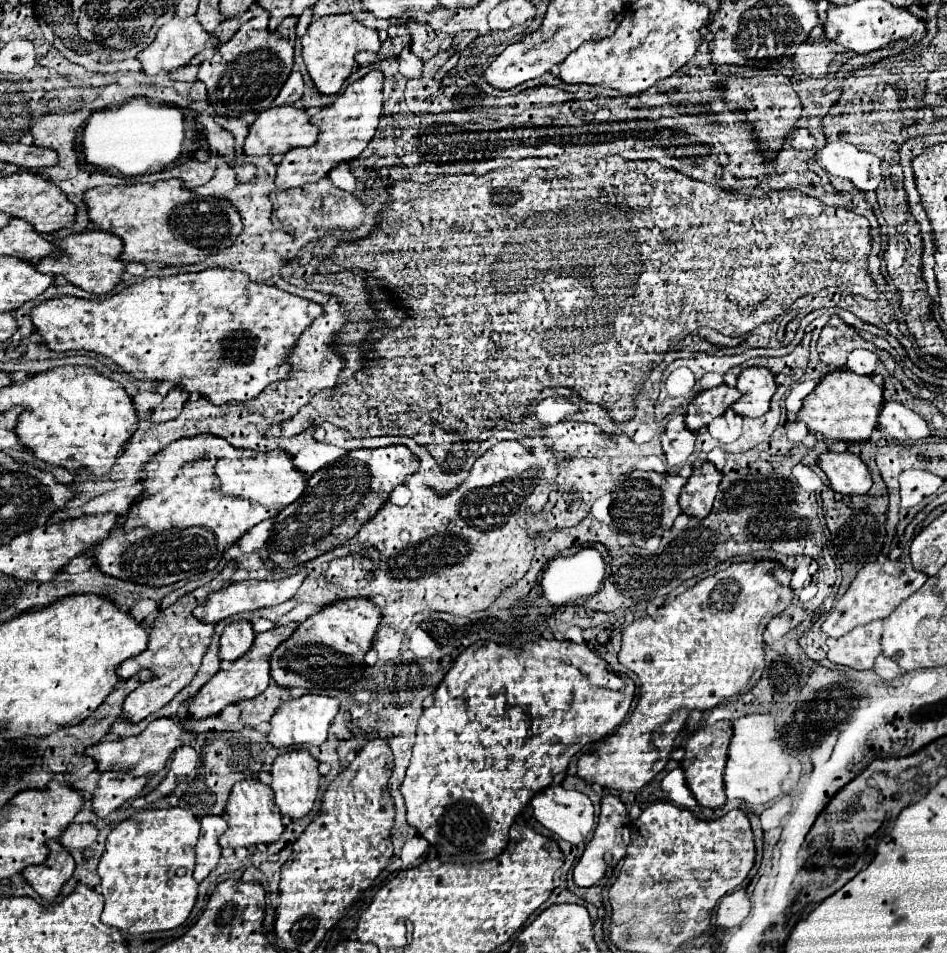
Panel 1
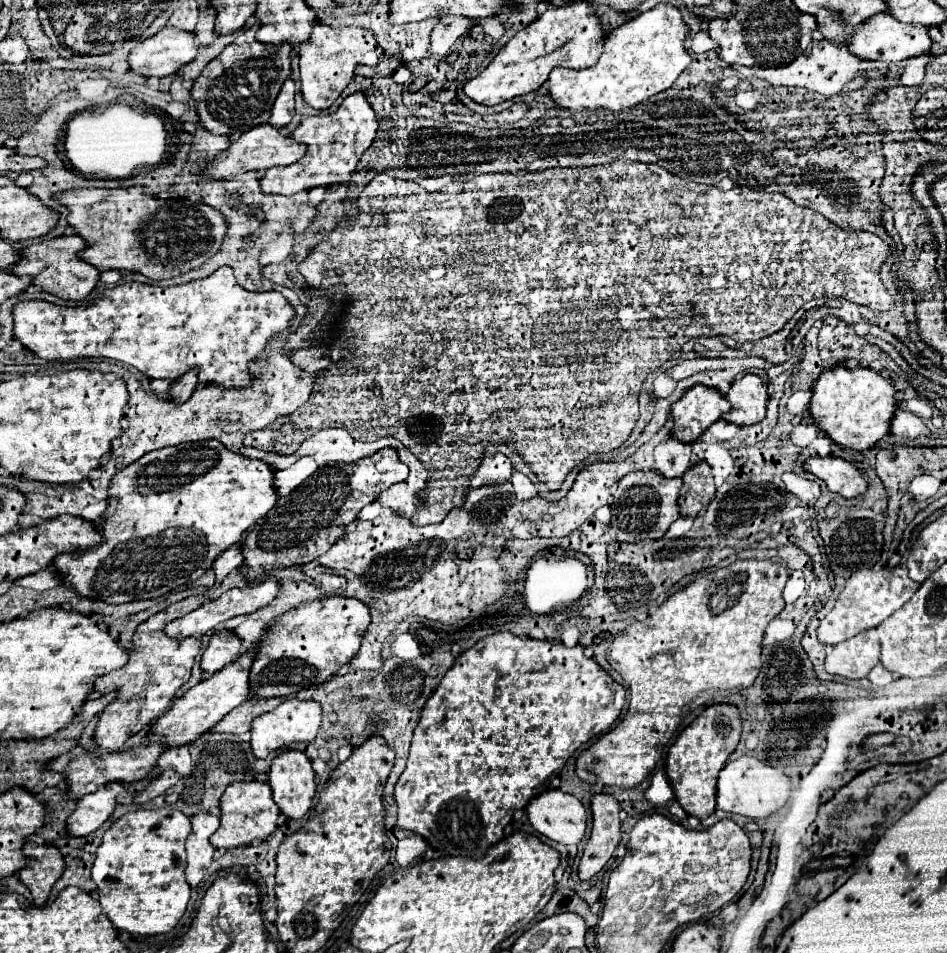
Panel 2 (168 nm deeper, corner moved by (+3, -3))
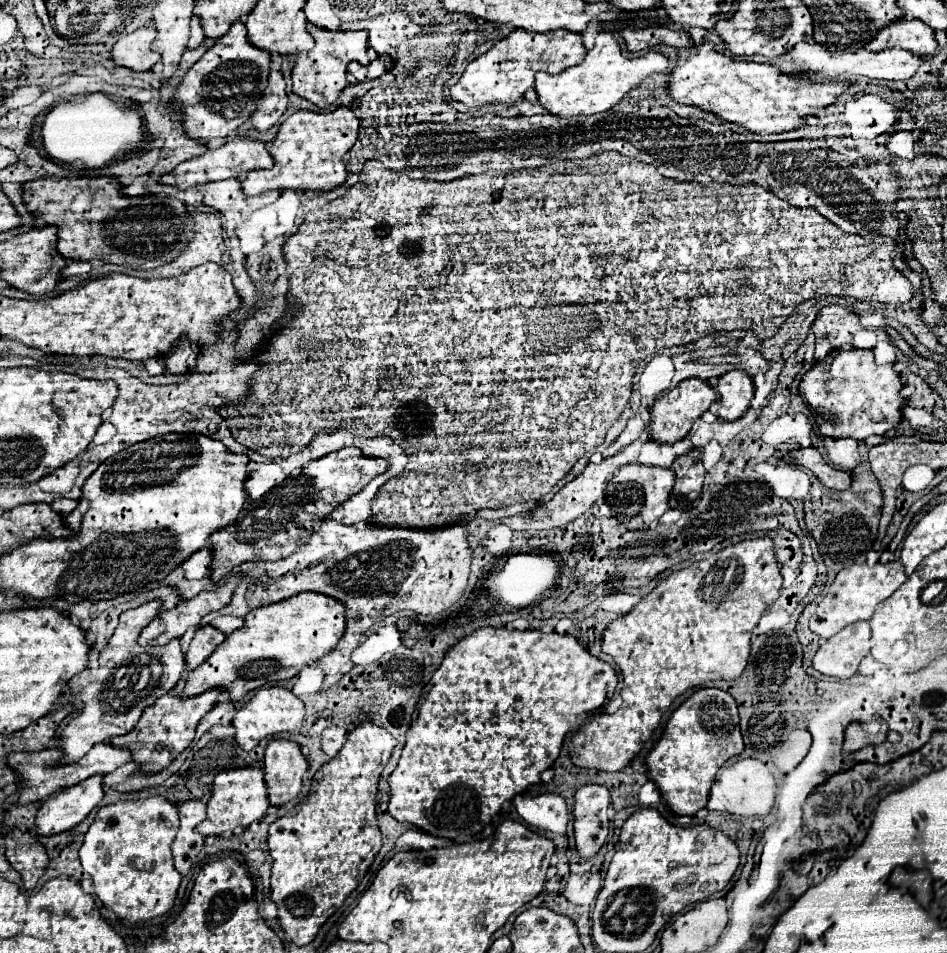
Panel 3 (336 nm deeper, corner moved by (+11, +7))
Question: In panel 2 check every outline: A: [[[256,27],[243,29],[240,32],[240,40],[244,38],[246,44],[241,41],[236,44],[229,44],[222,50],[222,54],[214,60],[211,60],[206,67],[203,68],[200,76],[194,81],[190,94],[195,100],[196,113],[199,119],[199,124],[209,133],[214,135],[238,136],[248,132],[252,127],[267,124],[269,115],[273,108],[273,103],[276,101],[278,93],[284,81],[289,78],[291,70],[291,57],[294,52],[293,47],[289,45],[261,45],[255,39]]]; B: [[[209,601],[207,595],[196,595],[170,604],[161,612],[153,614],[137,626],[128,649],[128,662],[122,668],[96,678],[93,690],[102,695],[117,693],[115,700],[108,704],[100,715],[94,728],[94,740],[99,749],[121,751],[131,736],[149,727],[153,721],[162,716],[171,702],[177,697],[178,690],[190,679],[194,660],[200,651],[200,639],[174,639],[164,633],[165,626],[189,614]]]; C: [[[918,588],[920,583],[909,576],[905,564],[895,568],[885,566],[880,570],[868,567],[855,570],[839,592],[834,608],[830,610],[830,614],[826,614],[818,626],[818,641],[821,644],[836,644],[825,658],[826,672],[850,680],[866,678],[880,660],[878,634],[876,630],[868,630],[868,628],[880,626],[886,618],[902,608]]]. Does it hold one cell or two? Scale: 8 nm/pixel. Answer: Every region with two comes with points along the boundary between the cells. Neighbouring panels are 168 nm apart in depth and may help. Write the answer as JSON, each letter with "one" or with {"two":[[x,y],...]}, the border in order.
{"A":"one","B":"one","C":{"two":[[867,630],[860,631],[836,644]]}}

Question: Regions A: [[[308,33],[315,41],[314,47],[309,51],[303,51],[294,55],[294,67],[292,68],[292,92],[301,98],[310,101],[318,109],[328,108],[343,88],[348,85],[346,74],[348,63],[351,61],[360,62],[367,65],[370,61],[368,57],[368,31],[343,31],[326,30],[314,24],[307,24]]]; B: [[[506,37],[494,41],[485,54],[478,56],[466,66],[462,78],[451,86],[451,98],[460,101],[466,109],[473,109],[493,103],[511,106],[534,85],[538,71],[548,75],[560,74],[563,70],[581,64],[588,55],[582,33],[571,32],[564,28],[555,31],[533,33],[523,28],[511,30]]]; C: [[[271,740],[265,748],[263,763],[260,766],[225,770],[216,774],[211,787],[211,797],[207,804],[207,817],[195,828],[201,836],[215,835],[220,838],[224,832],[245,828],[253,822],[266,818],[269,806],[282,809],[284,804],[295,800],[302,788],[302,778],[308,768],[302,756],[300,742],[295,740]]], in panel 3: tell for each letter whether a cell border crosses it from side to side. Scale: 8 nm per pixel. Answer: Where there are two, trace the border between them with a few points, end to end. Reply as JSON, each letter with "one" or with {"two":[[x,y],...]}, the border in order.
{"A":"one","B":"one","C":{"two":[[261,765],[263,779],[267,786],[267,800],[271,805]]}}

